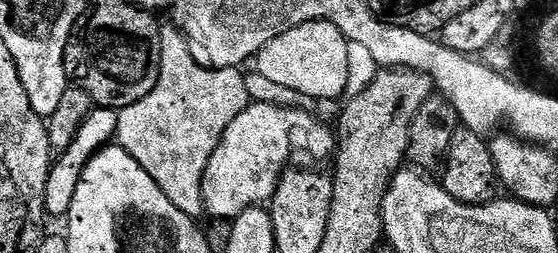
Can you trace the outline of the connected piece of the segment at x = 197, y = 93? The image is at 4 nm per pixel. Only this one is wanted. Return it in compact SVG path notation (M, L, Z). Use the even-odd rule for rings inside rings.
M166 23L162 25L160 75L156 79L156 87L152 87L152 91L148 95L144 95L144 99L132 103L127 109L121 110L118 114L117 144L121 145L124 151L128 151L128 155L132 155L132 159L136 159L136 163L140 163L140 167L144 167L144 171L148 171L148 175L152 175L152 179L156 179L156 187L160 187L160 191L164 191L164 195L168 195L168 199L172 199L172 203L176 203L176 207L180 207L180 211L184 211L184 215L189 217L198 219L206 213L206 200L202 194L202 184L204 183L204 171L208 167L208 159L212 159L212 151L216 151L224 131L228 131L228 123L232 123L232 119L236 119L236 115L240 115L240 111L244 111L246 106L251 104L251 99L244 87L245 79L243 74L241 68L209 69L200 63L196 63L185 37L183 37L179 29L174 28L173 24Z

